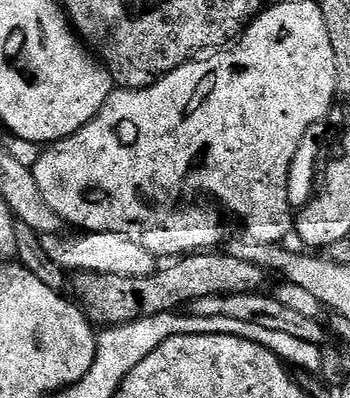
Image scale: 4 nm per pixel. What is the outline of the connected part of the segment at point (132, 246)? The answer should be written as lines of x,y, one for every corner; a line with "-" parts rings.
55,232
49,236
41,236
40,241
46,250
46,258
59,268
69,273
97,272
98,274
118,274
122,278
142,278
157,271
158,260
138,242
131,240
126,234
110,234
109,232
84,232
68,236

